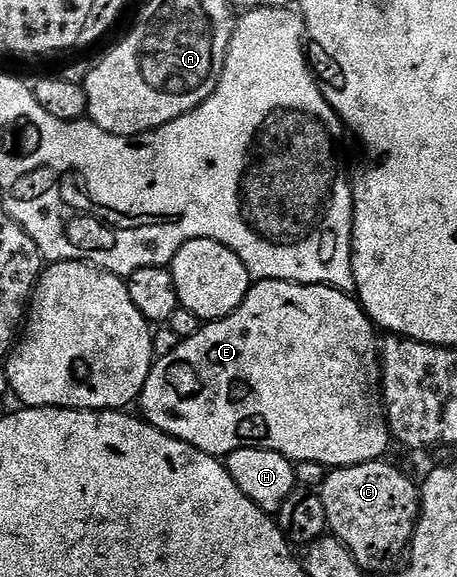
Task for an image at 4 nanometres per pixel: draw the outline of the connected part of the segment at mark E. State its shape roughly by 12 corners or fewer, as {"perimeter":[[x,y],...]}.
{"perimeter":[[257,280],[140,413],[214,456],[386,457],[352,293]]}

